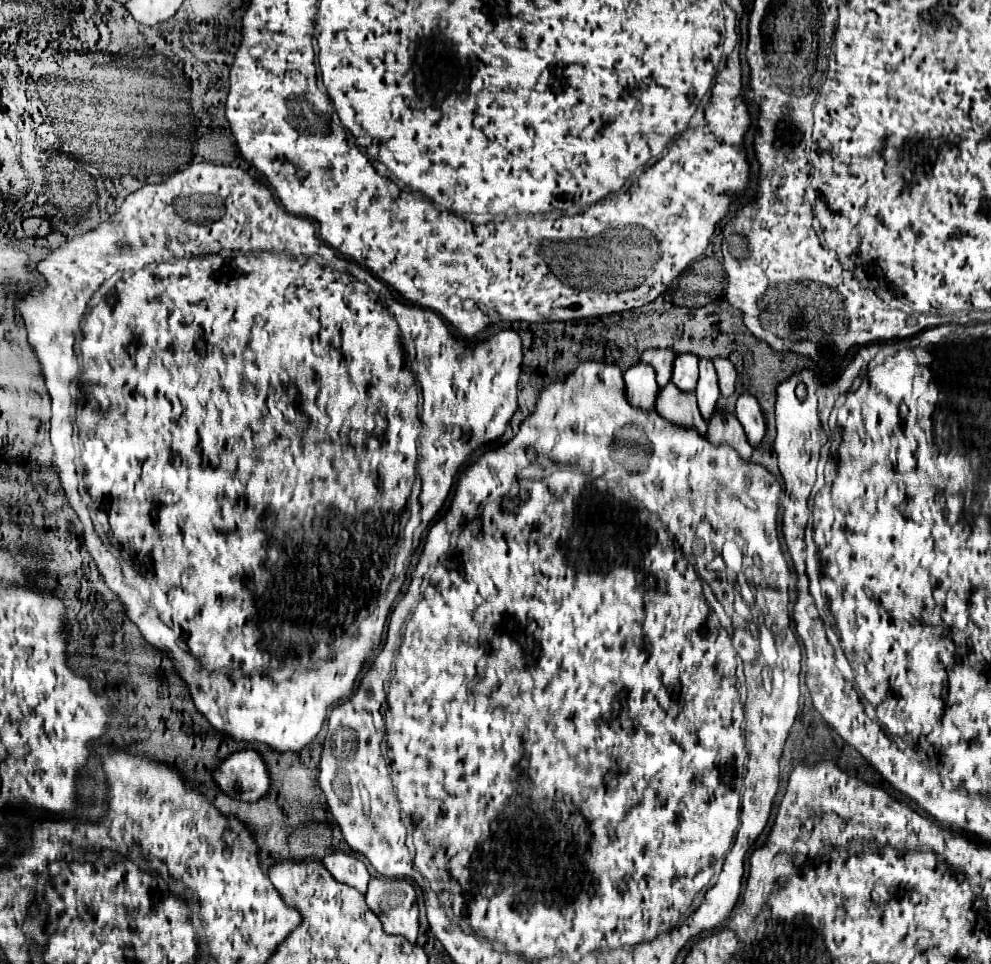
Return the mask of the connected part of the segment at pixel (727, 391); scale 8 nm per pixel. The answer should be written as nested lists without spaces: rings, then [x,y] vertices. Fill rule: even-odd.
[[[712,358],[712,364],[714,364],[714,370],[718,374],[720,394],[724,398],[732,396],[734,390],[736,390],[736,370],[734,370],[734,366],[726,358]]]

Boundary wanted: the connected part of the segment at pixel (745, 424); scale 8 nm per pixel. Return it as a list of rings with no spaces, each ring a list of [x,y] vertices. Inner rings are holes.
[[[740,394],[736,400],[736,410],[734,410],[740,426],[746,432],[746,438],[752,446],[758,446],[766,432],[766,422],[760,412],[758,400],[752,394]]]

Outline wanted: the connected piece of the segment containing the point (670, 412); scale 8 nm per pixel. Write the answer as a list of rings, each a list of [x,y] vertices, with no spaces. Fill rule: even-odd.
[[[672,384],[664,386],[654,402],[654,410],[668,420],[674,426],[682,426],[682,428],[692,428],[698,434],[706,434],[706,422],[700,418],[700,410],[696,406],[696,398],[692,392],[684,394],[680,390],[676,390]]]

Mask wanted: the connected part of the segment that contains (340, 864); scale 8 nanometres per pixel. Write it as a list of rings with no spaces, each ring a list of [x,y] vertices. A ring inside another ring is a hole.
[[[336,852],[336,854],[324,856],[322,864],[332,874],[334,880],[338,880],[342,884],[348,884],[348,886],[352,886],[352,888],[356,888],[358,892],[364,894],[364,890],[368,886],[368,880],[370,880],[370,874],[358,858],[354,858],[352,854]]]

